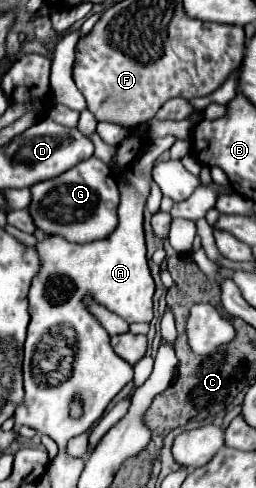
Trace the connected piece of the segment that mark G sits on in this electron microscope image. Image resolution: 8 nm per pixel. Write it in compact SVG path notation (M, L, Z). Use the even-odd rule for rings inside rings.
M90 157L50 181L36 183L32 187L30 215L44 233L62 235L72 241L96 241L114 231L118 201L118 185L110 167L98 157Z

